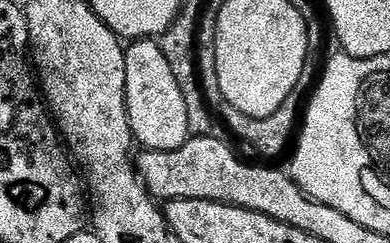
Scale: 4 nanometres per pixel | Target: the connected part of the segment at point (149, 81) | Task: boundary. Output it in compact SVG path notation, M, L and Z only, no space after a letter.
M158 39L136 40L126 45L125 94L127 95L127 117L131 127L131 135L138 143L139 140L143 143L144 149L152 152L168 152L185 146L185 142L191 136L189 110L185 106L185 94L181 94L177 74L173 74L173 66L169 66L169 58L165 58L162 43Z

